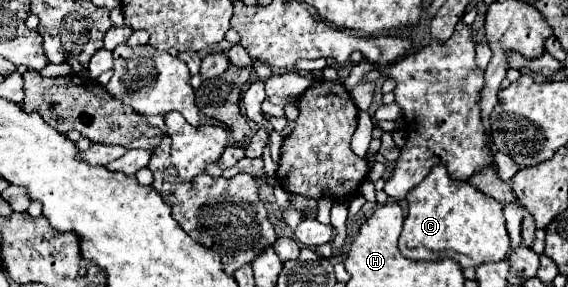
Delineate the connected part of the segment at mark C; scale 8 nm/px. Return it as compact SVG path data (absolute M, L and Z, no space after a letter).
M435 165L431 173L407 195L409 213L403 223L403 231L399 237L399 249L407 259L413 261L437 261L437 259L455 259L461 267L477 267L487 261L501 261L509 253L509 237L503 219L503 207L493 197L483 197L479 189L469 185L467 181L453 181L443 169L443 165Z

